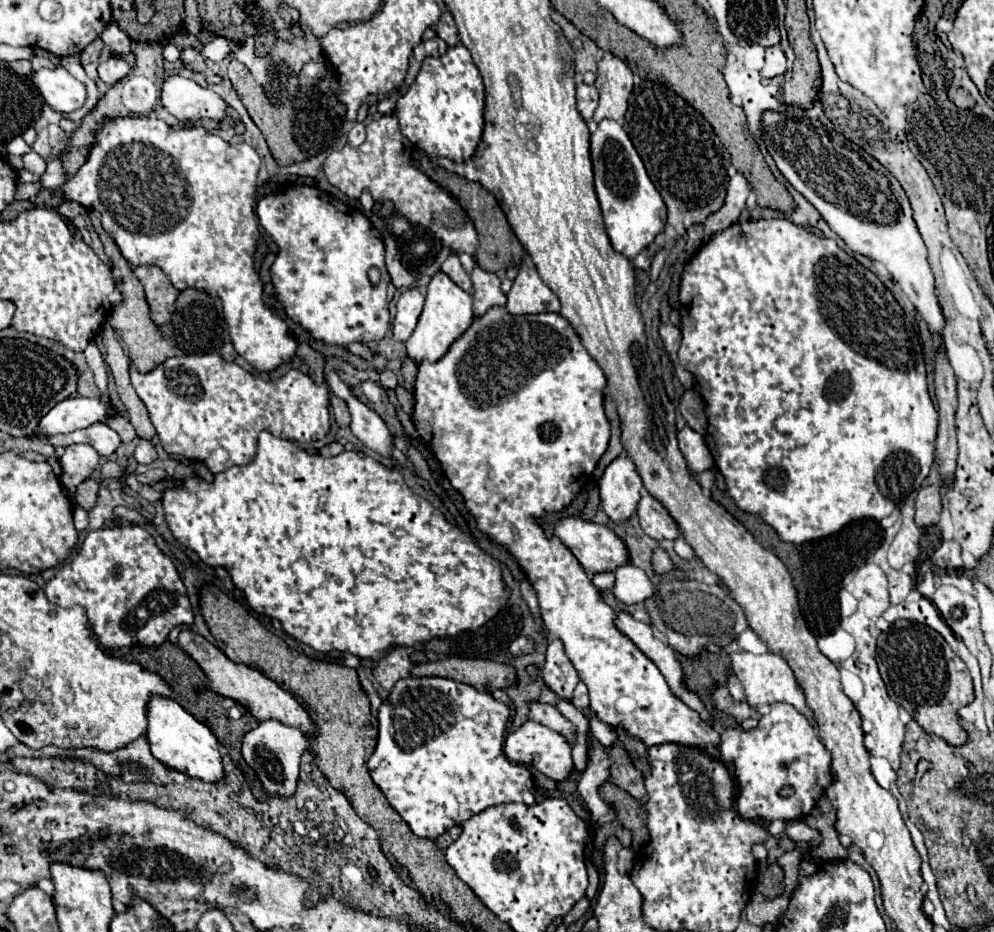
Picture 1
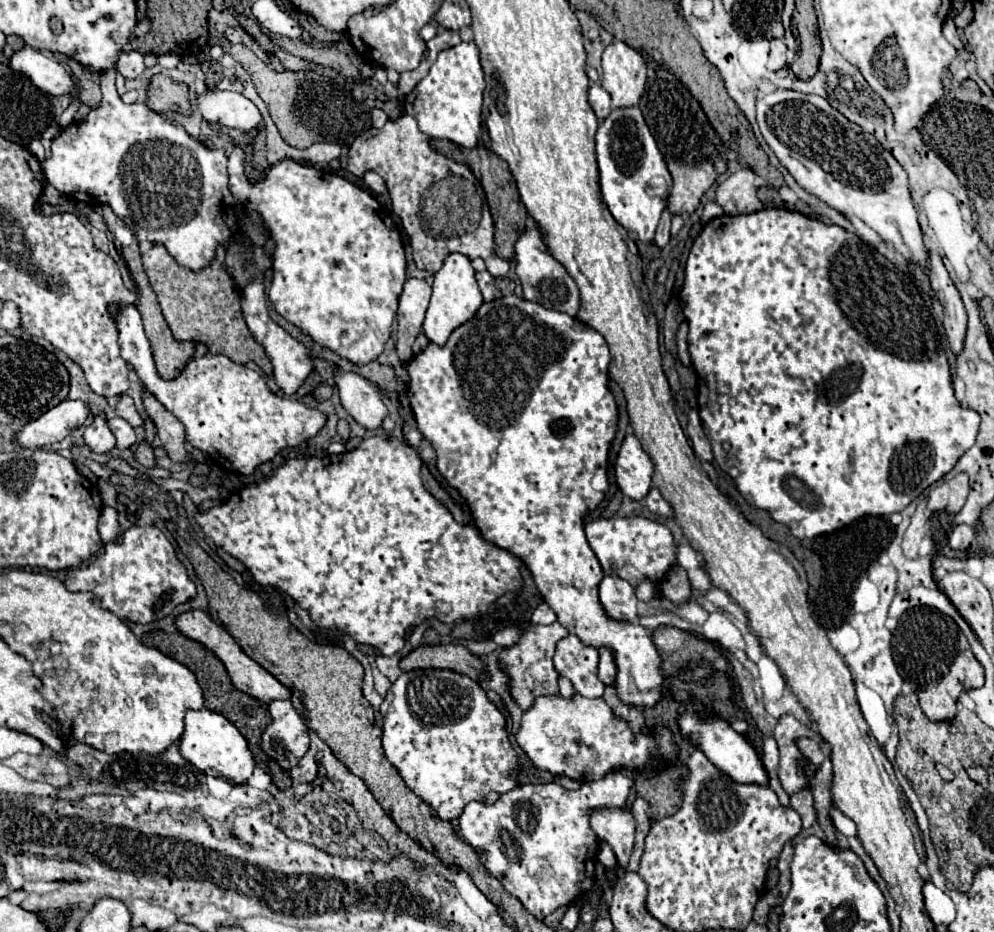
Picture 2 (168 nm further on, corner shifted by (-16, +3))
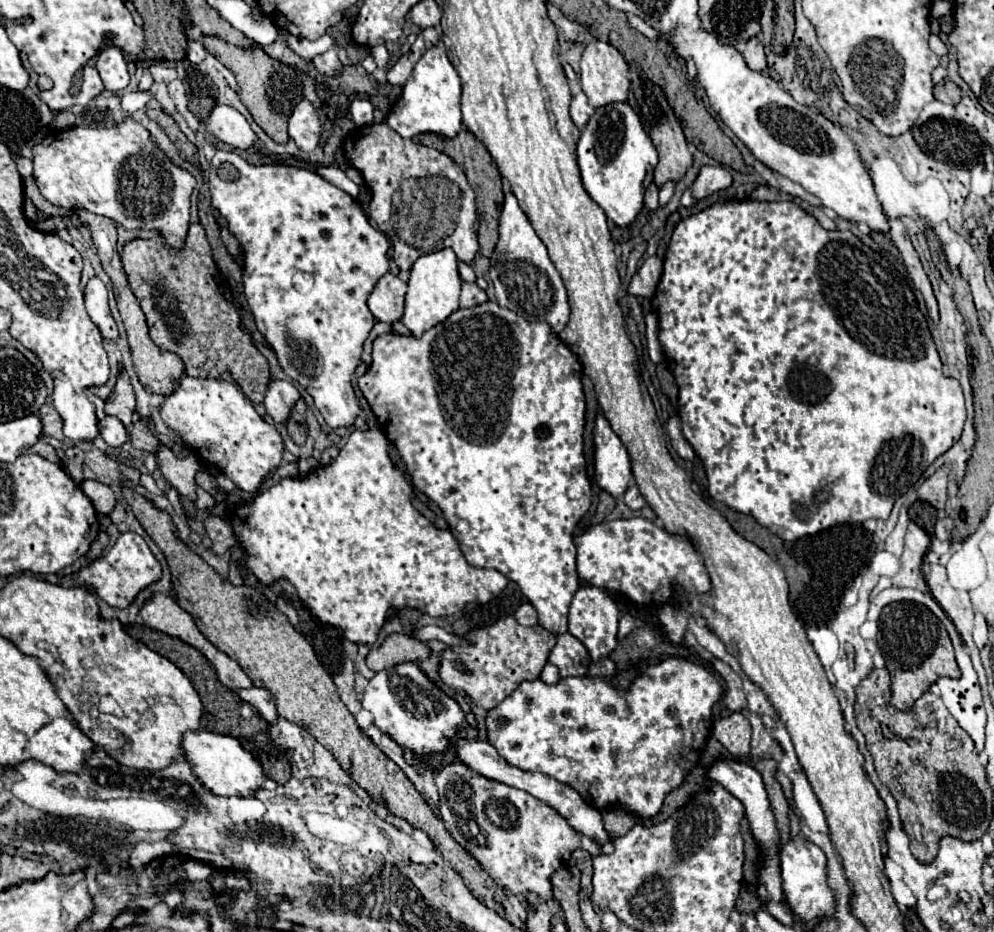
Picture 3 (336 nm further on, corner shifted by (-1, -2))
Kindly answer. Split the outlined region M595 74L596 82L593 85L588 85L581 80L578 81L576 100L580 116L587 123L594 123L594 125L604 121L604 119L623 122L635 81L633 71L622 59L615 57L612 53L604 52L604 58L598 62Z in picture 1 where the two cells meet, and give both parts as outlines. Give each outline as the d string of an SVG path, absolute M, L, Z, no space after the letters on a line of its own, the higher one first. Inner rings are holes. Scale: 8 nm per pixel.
M604 52L595 74L596 82L593 85L599 94L599 104L592 123L596 125L604 119L623 122L635 81L633 71L622 59Z
M578 81L577 92L577 110L580 112L580 116L587 123L592 123L594 112L599 104L599 94L594 85L588 85L586 82Z

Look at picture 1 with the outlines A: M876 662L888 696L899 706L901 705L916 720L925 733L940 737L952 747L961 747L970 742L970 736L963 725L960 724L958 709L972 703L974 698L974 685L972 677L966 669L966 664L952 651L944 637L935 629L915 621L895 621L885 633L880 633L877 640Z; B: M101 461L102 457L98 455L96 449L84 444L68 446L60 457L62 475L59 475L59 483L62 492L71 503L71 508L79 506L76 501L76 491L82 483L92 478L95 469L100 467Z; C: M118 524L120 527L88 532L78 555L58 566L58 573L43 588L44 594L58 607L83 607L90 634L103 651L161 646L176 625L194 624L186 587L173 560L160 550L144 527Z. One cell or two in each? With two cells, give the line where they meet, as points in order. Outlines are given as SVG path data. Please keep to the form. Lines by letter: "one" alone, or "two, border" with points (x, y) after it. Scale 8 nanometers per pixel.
A: one
B: one
C: one

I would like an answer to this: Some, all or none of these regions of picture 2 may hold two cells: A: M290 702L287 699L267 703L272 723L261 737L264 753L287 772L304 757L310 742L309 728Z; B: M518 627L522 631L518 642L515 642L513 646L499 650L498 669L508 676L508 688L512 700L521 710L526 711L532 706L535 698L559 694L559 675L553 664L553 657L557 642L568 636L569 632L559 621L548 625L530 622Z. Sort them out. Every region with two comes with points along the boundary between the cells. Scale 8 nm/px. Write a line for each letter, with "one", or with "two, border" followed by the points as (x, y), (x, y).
A: one
B: one

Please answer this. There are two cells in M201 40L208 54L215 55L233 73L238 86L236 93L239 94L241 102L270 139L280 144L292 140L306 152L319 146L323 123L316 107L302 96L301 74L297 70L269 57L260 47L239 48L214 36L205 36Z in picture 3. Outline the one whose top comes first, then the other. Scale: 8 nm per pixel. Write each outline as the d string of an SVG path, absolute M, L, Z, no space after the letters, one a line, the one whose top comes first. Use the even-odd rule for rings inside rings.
M214 36L202 38L203 47L208 54L215 55L235 76L238 90L236 93L245 104L253 119L265 134L275 143L285 144L290 140L288 133L289 117L302 100L301 74L293 67L266 55L260 47L245 49L226 43Z
M303 97L289 117L290 140L306 152L311 152L319 146L323 123L317 112L316 107Z

